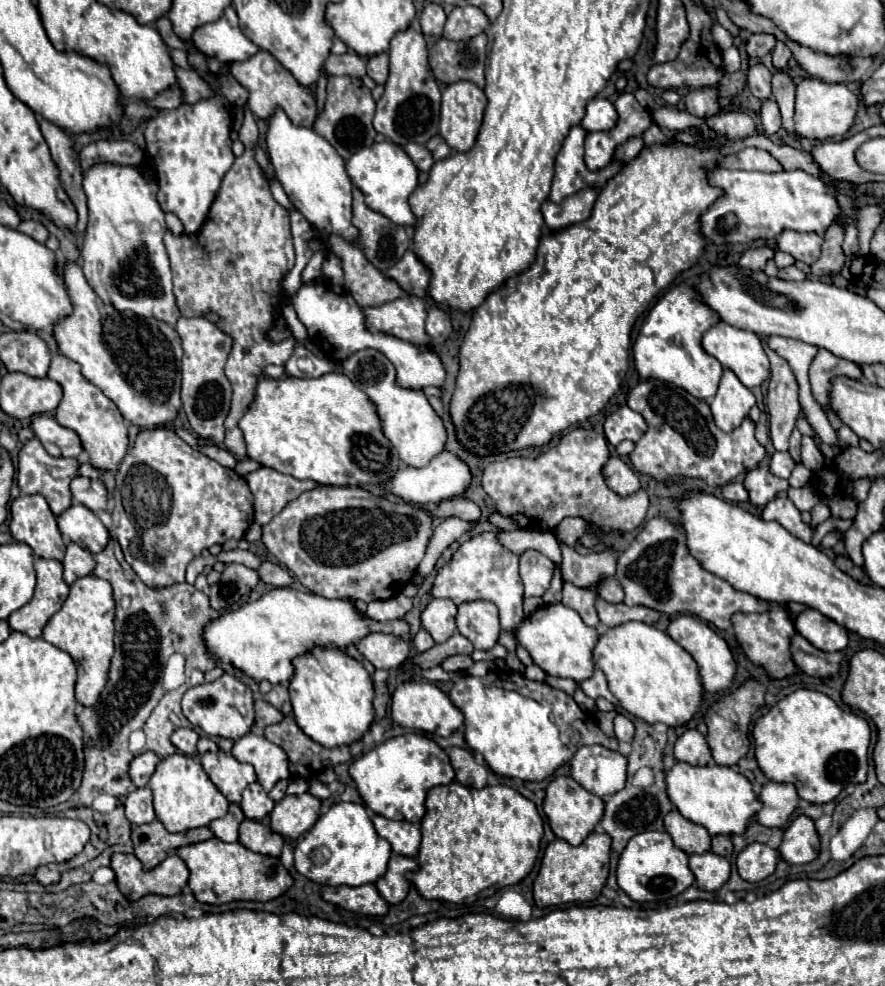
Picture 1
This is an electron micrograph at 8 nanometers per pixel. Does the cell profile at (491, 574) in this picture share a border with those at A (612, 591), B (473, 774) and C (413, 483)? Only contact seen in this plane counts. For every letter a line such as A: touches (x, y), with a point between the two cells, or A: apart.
A: apart
B: apart
C: apart

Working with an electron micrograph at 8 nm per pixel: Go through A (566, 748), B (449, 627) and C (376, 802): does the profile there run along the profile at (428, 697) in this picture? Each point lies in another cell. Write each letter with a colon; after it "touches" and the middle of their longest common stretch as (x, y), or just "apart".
A: touches (456, 707)
B: apart
C: touches (422, 732)

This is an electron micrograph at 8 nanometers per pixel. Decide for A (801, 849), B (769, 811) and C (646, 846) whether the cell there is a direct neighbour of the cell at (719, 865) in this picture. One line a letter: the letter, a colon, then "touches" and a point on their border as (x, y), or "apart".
A: apart
B: apart
C: touches (690, 870)

